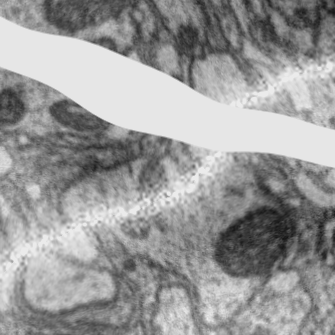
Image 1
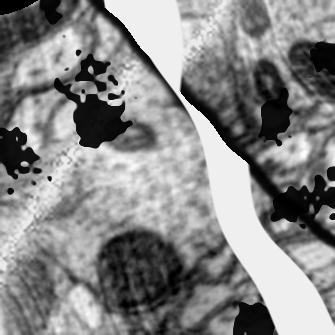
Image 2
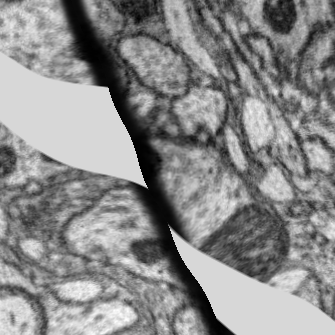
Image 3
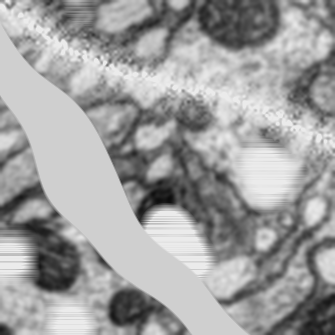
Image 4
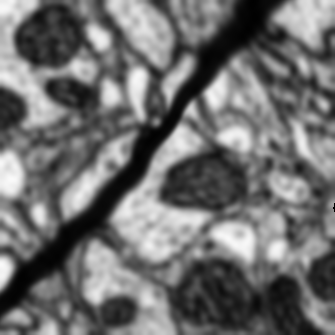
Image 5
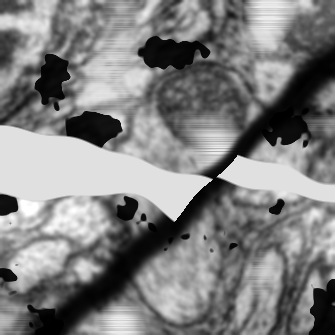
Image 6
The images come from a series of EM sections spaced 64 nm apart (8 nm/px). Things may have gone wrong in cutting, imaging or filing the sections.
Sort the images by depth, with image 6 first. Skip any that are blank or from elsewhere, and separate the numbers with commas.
6, 5, 4, 3, 2, 1

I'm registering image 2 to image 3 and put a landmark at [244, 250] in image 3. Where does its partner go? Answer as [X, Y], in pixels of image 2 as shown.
[126, 271]

